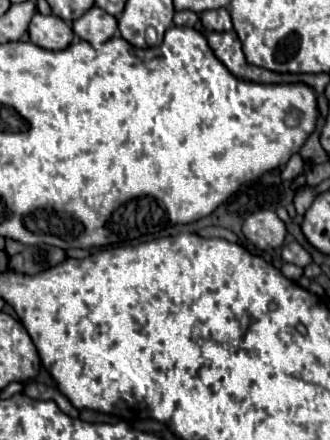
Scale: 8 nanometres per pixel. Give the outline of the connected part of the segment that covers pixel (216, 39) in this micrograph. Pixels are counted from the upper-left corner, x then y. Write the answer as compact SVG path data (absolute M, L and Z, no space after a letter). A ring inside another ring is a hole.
M235 31L229 33L209 33L207 35L209 47L213 49L215 57L241 81L253 81L253 83L269 83L269 85L279 85L279 83L297 83L303 81L303 77L297 75L281 75L273 73L255 65L249 65L245 61L245 55L241 51L241 41L237 39Z

